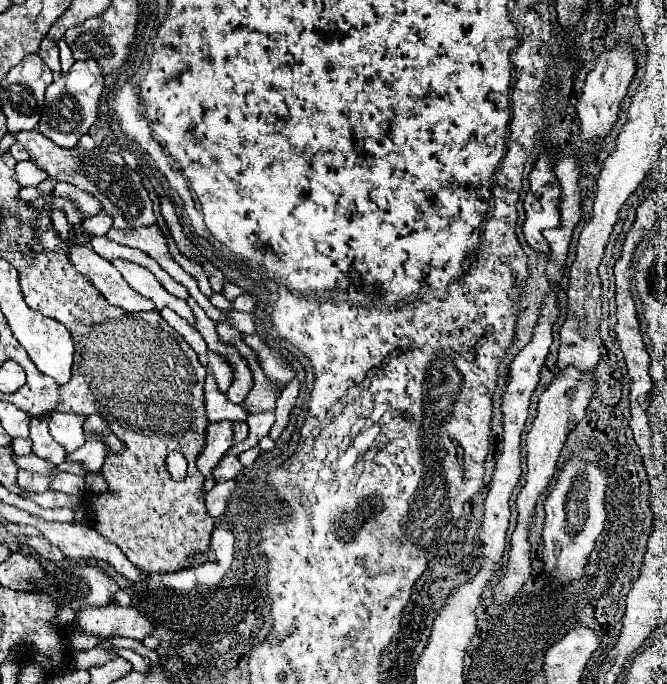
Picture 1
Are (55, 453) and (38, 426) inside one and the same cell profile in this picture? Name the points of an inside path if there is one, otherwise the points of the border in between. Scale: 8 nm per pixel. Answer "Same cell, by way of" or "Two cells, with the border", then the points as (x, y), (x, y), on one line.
Same cell, by way of (38, 445)

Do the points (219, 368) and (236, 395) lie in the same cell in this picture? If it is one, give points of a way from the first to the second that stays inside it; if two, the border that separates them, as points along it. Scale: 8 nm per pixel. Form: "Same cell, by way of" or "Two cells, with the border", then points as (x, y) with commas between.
Two cells, with the border (225, 359), (230, 364), (233, 373), (233, 381), (231, 382), (231, 385), (229, 386), (229, 389), (226, 393)

